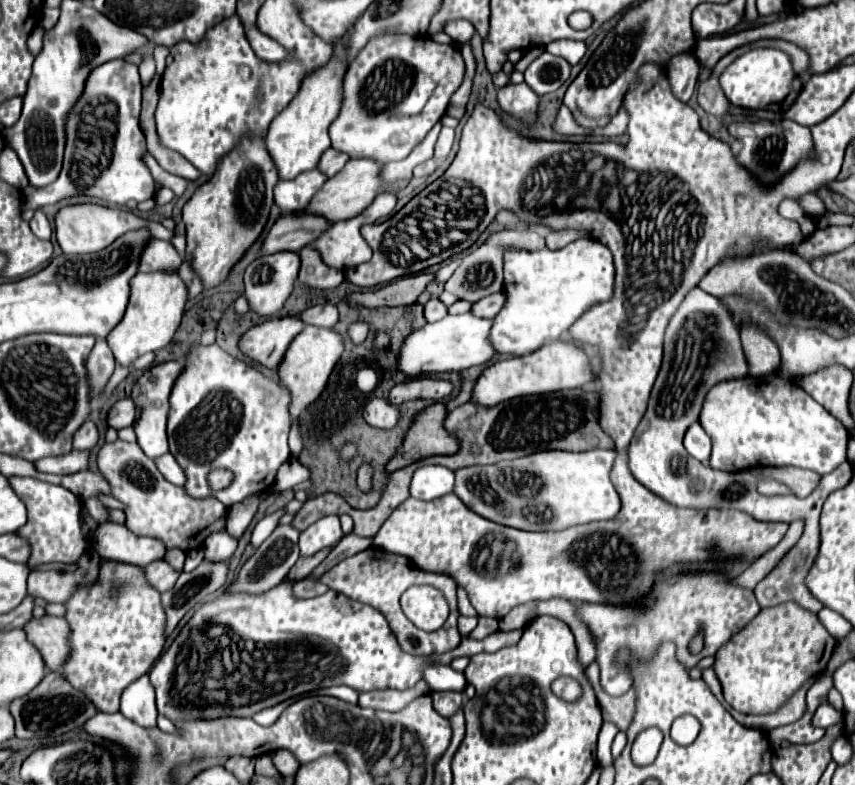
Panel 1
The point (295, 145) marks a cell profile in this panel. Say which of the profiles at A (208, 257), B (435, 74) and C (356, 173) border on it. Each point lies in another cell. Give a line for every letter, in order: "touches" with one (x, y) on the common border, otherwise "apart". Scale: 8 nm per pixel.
A: touches (271, 159)
B: touches (339, 107)
C: apart

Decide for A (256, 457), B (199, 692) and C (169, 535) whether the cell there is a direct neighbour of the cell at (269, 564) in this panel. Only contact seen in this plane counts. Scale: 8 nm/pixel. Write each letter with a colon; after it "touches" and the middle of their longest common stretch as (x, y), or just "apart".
A: apart
B: touches (255, 594)
C: apart

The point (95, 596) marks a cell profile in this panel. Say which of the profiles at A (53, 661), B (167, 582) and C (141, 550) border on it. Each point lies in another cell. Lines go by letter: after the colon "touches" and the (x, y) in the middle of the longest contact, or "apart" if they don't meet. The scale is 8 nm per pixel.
A: touches (69, 642)
B: touches (147, 582)
C: touches (121, 562)

